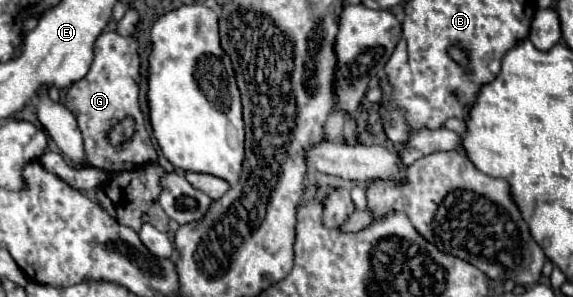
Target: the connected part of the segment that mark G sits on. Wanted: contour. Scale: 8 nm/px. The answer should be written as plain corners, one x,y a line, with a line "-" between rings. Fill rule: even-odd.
105,31
95,41
95,59
89,73
69,87
65,107
75,115
83,133
87,153
85,165
103,169
105,173
121,173
157,161
157,153
151,145
149,133
145,129
145,119
137,101
139,87
135,77
139,77
139,65
141,59
137,53
137,41
133,37
121,37
115,31
-
125,117
131,117
135,121
135,133
119,145
109,143
111,129

